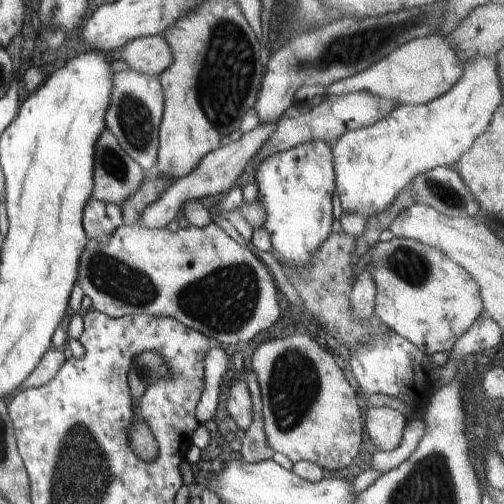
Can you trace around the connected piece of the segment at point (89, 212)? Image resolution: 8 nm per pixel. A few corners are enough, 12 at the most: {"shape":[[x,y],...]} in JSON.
{"shape":[[92,197],[84,206],[87,240],[106,242],[123,223],[121,208]]}

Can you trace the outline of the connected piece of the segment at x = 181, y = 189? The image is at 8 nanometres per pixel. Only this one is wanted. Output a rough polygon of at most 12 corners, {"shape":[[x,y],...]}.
{"shape":[[262,122],[239,141],[206,154],[140,216],[164,228],[189,200],[206,202],[235,186],[274,136]]}

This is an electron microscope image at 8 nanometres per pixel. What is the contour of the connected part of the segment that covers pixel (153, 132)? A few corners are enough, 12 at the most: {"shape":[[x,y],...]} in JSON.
{"shape":[[114,74],[106,126],[146,174],[158,162],[159,76]]}

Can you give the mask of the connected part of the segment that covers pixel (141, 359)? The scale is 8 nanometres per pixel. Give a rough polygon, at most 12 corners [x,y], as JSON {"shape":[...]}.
{"shape":[[156,352],[132,358],[128,371],[130,394],[146,388],[168,378],[170,370]]}

